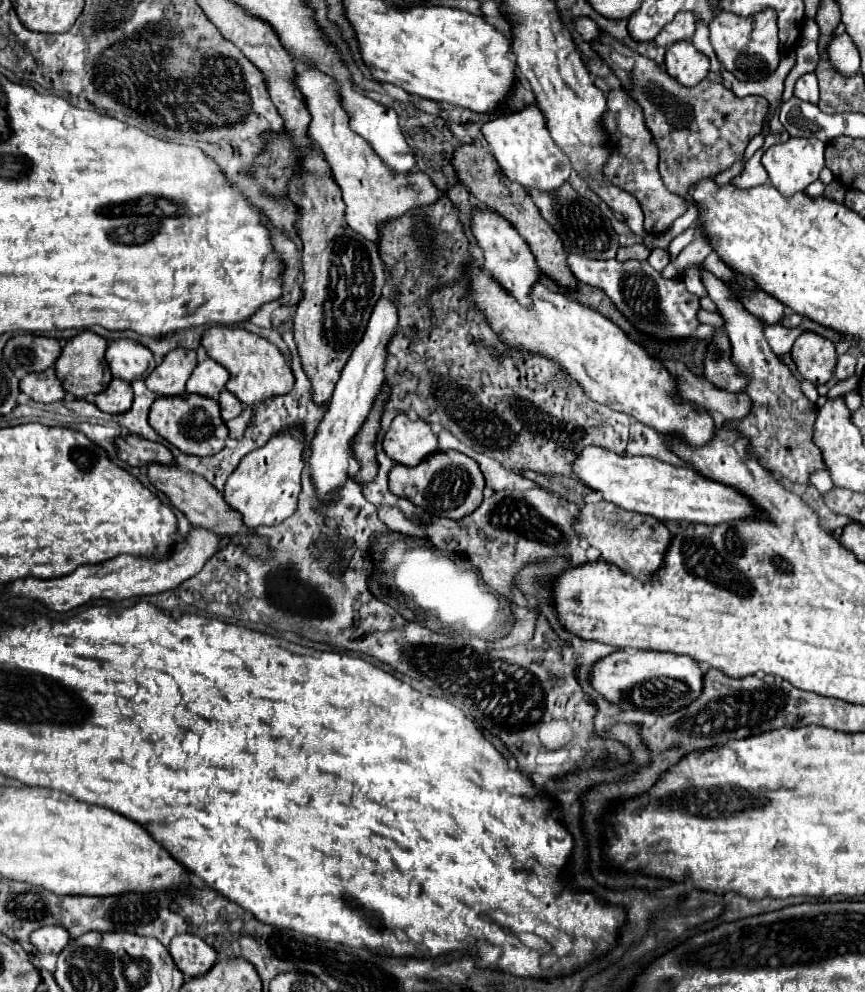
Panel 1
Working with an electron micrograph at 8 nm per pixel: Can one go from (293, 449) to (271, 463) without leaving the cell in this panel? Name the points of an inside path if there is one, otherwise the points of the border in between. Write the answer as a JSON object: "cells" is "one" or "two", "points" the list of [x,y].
{"cells":"one","points":[[282,455]]}

